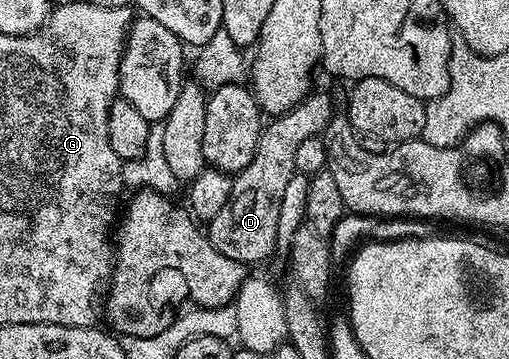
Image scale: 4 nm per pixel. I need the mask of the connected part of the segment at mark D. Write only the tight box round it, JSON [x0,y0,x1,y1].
[209,91,337,263]

